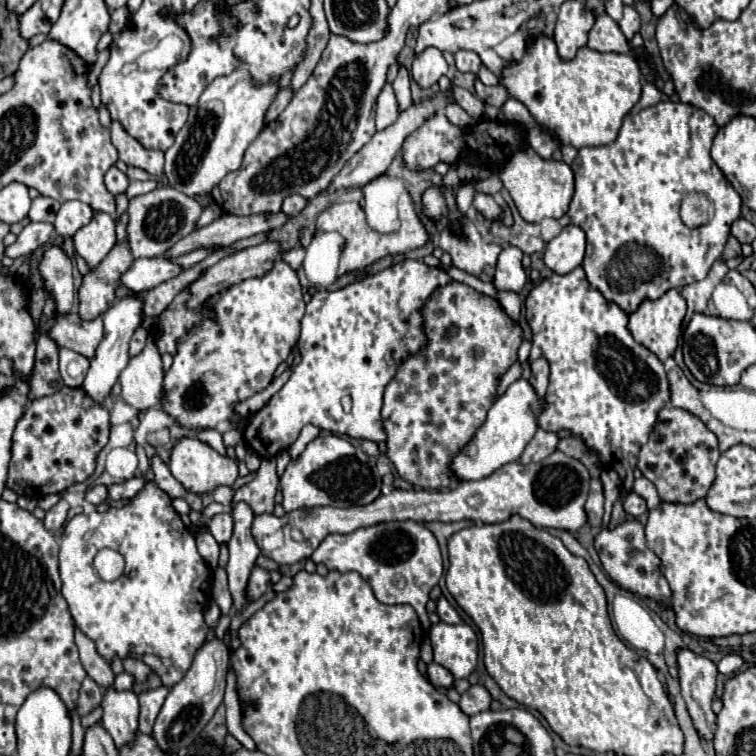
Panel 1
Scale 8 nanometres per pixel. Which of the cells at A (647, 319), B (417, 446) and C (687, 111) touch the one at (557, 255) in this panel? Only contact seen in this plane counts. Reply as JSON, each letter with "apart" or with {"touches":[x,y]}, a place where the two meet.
{"A":"apart","B":"apart","C":{"touches":[585,239]}}

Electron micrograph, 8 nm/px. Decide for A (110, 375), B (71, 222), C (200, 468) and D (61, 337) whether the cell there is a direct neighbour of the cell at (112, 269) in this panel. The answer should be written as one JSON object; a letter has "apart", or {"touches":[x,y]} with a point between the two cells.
{"A":{"touches":[110,307]},"B":"apart","C":"apart","D":{"touches":[84,319]}}

